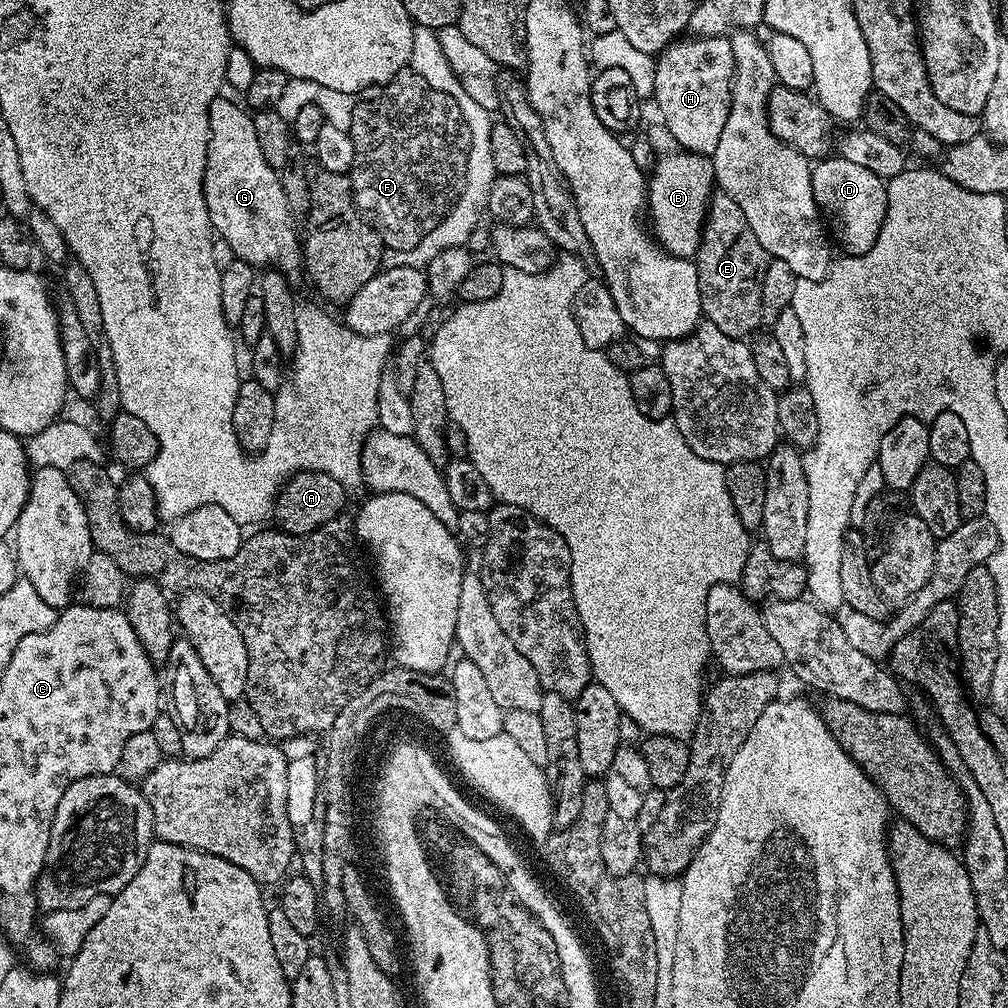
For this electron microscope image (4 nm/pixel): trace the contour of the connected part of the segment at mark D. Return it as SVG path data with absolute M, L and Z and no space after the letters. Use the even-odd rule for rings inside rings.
M838 154L833 155L833 160L828 159L821 159L812 170L816 205L826 217L835 243L839 247L841 244L847 255L861 256L870 250L870 246L874 246L878 230L882 230L888 205L887 183L882 182L874 170L866 170L866 166L857 166Z

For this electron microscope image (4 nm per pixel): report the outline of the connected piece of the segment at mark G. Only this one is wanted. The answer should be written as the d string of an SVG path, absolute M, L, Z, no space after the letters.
M214 99L208 107L208 153L204 171L208 221L212 223L215 235L228 243L237 261L245 260L240 261L245 265L264 264L260 266L271 266L289 278L295 277L295 272L299 273L302 268L302 240L298 228L296 232L292 225L294 217L286 202L286 194L282 191L279 171L266 162L266 154L262 154L262 146L258 146L258 134L254 134L252 116L234 101L224 99Z

